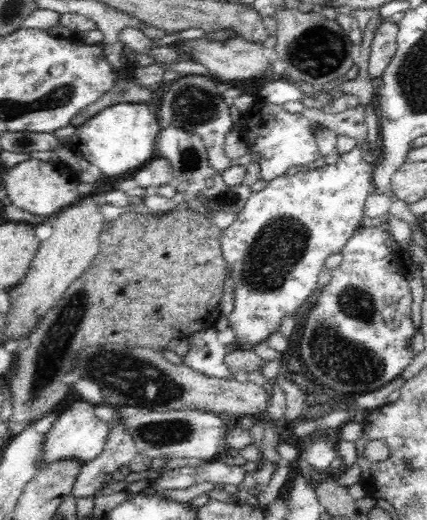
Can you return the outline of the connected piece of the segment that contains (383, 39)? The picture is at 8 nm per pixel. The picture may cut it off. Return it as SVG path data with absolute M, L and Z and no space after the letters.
M383 19L377 28L371 45L368 72L370 77L381 77L389 62L396 55L398 24Z

